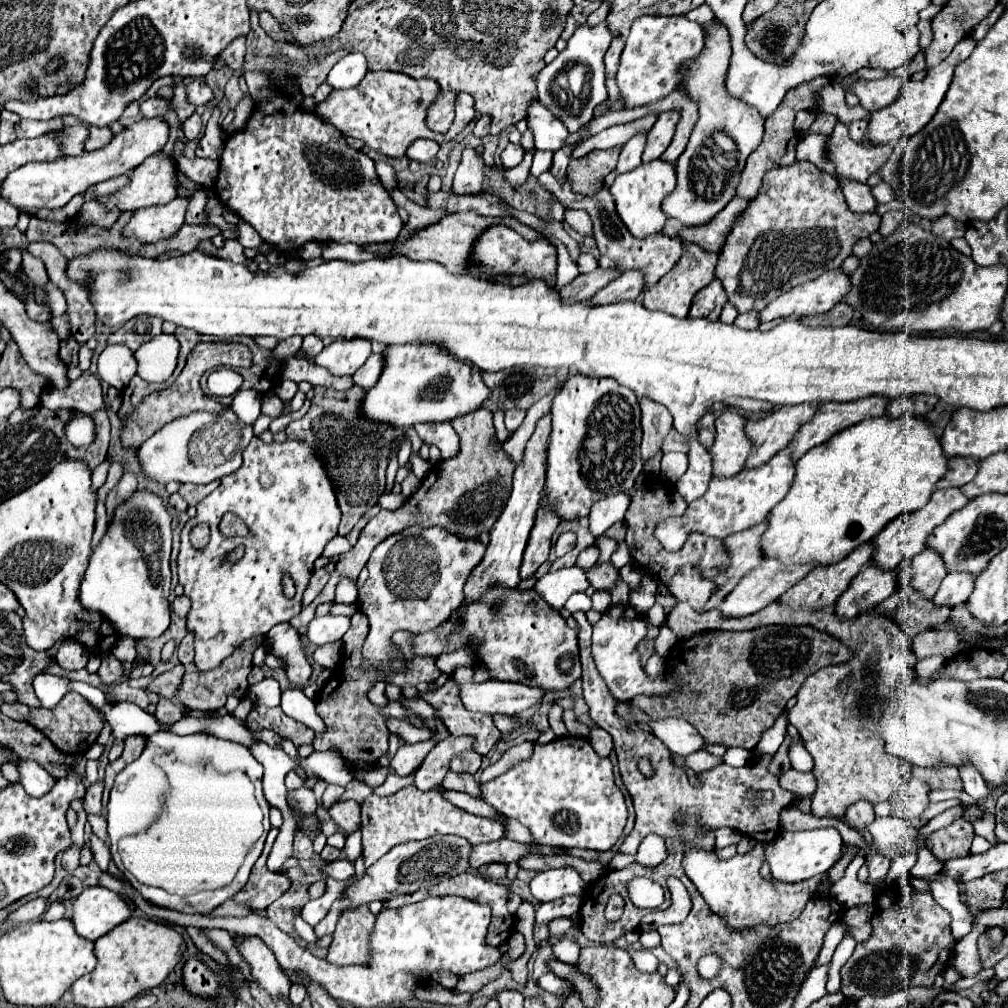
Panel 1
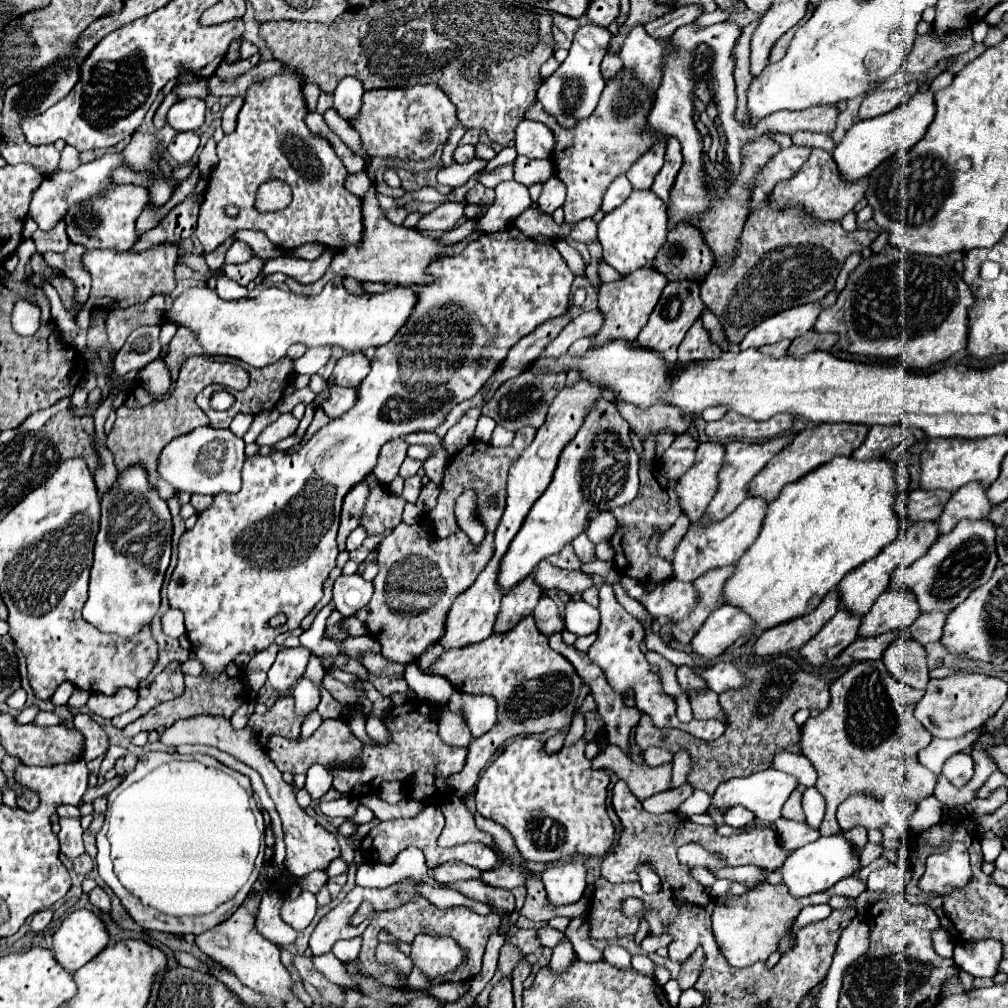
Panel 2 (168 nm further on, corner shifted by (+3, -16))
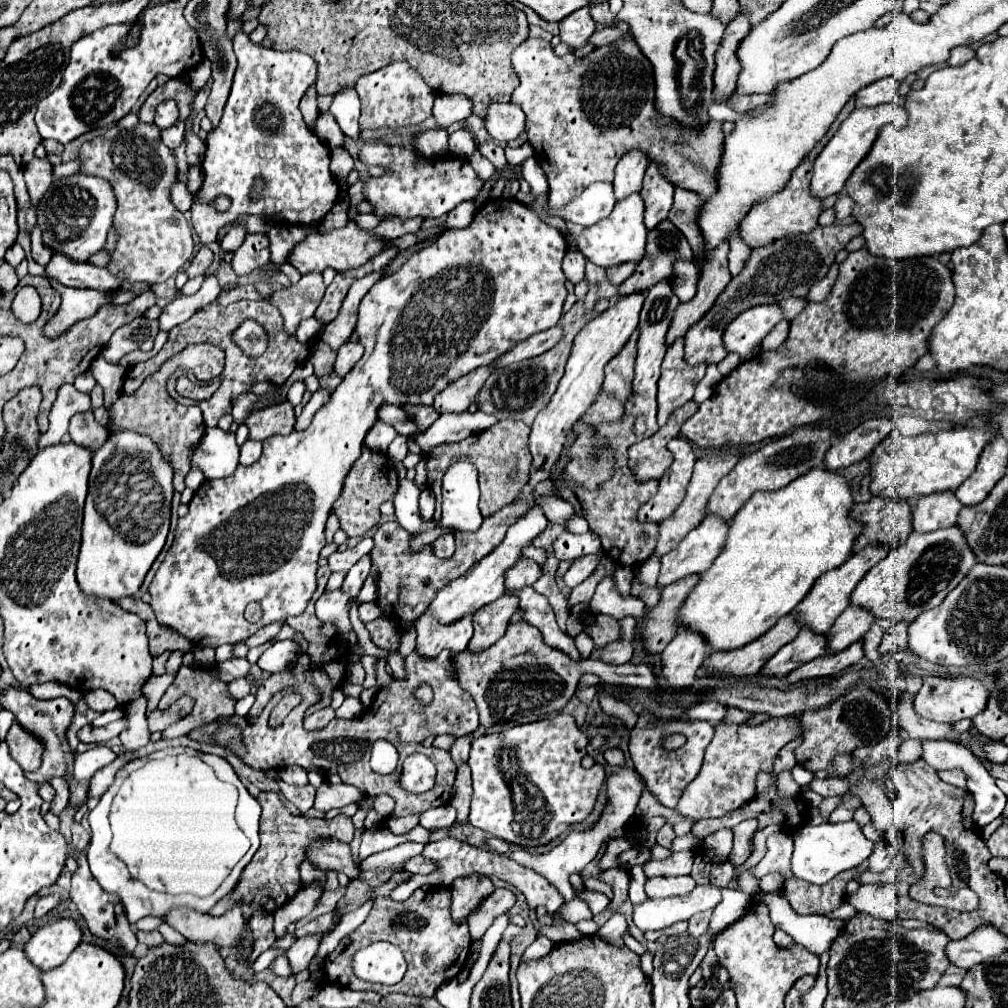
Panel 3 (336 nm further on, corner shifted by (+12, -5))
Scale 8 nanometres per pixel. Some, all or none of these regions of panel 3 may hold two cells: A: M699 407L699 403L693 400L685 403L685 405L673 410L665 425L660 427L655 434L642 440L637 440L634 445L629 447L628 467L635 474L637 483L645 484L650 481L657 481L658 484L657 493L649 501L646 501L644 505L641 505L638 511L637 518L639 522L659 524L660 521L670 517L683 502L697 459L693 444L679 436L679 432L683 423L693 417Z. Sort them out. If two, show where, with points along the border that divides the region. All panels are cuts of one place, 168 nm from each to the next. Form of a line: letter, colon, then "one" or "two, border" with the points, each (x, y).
A: two, border (678, 436), (675, 436), (667, 444), (668, 450), (671, 453), (671, 461), (657, 481)

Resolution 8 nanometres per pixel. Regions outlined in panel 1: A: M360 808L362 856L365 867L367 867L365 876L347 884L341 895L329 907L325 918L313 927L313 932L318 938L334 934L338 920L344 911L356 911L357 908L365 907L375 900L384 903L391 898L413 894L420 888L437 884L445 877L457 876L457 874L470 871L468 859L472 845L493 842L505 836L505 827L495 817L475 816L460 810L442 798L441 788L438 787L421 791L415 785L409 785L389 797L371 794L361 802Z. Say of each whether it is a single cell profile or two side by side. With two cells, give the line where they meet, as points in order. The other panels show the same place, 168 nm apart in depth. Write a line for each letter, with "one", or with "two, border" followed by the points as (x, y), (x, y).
A: two, border (472, 844), (458, 835), (436, 834), (425, 839), (398, 843), (367, 867)

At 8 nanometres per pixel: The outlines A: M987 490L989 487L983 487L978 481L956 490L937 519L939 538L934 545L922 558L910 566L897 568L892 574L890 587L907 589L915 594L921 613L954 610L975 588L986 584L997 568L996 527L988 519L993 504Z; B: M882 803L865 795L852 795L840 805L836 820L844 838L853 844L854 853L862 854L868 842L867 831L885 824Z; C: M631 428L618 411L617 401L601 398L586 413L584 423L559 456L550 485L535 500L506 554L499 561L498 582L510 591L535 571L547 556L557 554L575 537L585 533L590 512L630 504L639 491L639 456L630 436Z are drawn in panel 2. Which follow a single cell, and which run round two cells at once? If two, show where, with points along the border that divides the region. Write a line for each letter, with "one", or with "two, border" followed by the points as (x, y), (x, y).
A: two, border (987, 517), (979, 519), (963, 518), (950, 531), (939, 535)
B: two, border (866, 831), (858, 825), (842, 832)
C: one

